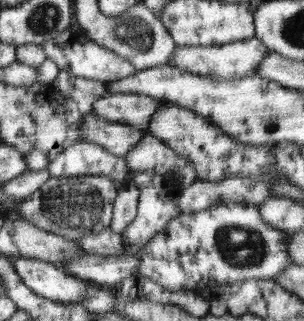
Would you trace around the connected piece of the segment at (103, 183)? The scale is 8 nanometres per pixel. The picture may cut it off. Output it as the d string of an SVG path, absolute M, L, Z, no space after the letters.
M92 175L69 178L49 178L38 191L24 199L18 207L19 219L44 231L54 232L70 241L107 230L114 217L116 185L108 176Z

